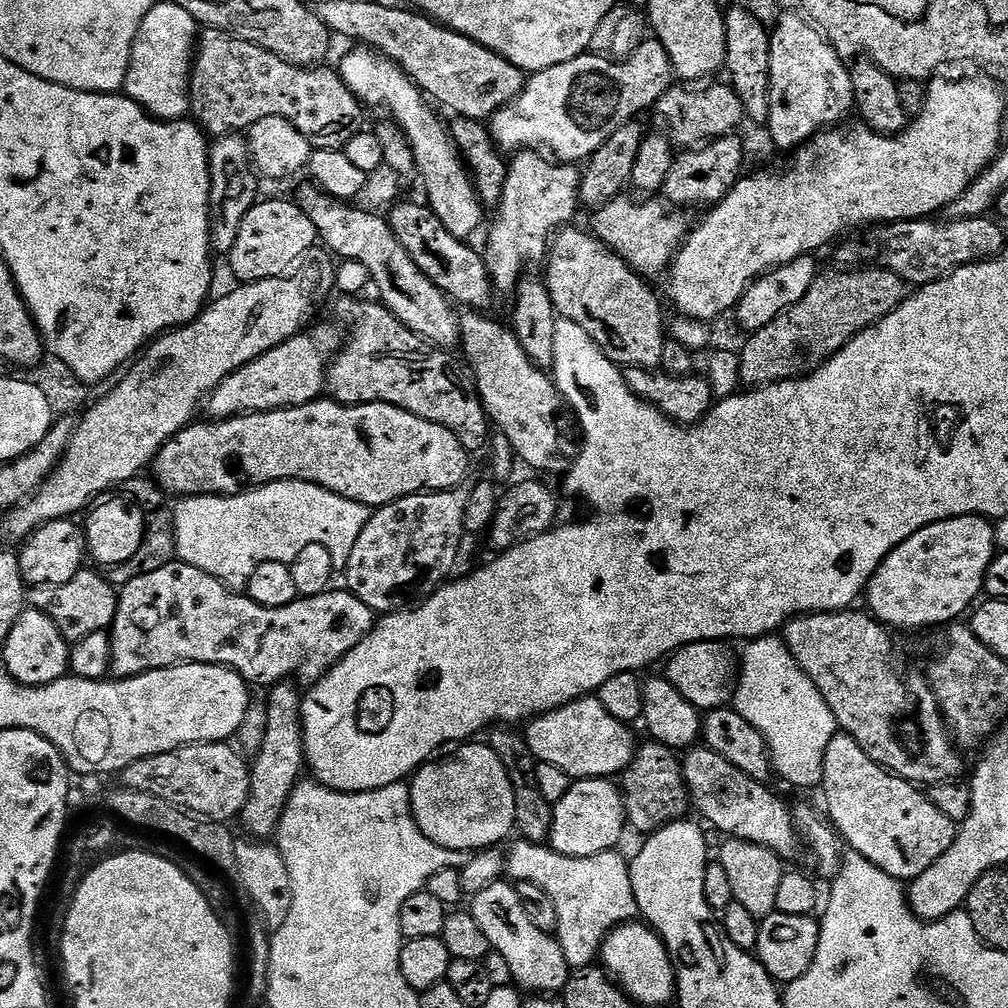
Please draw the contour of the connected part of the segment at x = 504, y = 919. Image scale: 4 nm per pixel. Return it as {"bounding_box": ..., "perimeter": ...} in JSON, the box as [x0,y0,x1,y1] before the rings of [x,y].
{"bounding_box":[470,882,570,994],"perimeter":[[[497,882],[486,886],[486,890],[471,897],[470,904],[474,922],[478,922],[482,934],[486,934],[492,951],[502,954],[502,958],[510,962],[512,984],[517,989],[528,994],[563,993],[564,987],[568,984],[570,967],[562,952],[562,946],[553,933],[538,930],[538,926],[530,922],[526,910],[522,910],[522,902],[518,902],[518,894],[511,883]]]}

